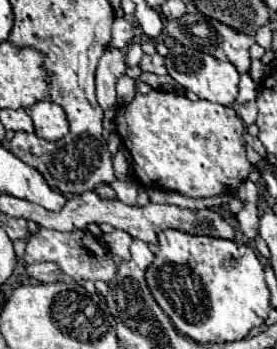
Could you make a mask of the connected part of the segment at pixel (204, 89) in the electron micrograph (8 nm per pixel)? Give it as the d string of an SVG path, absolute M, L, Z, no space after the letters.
M176 44L174 48L170 48L170 54L166 56L166 68L168 68L168 74L178 84L182 84L186 90L198 94L198 98L230 106L238 96L240 74L232 62L222 62L210 54L204 54L204 52L198 52L194 48L186 48L182 44Z

